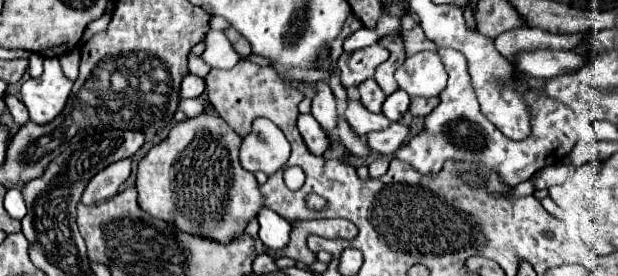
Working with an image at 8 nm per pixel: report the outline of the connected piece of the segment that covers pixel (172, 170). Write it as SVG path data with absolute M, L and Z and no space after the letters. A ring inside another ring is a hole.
M199 115L187 121L177 123L167 139L153 145L147 155L139 161L137 171L137 191L141 209L145 209L153 217L161 217L163 221L175 223L185 233L199 233L201 237L213 237L221 243L229 243L245 231L251 217L257 217L263 207L259 185L255 175L241 169L239 163L239 145L241 137L219 117L219 115Z

